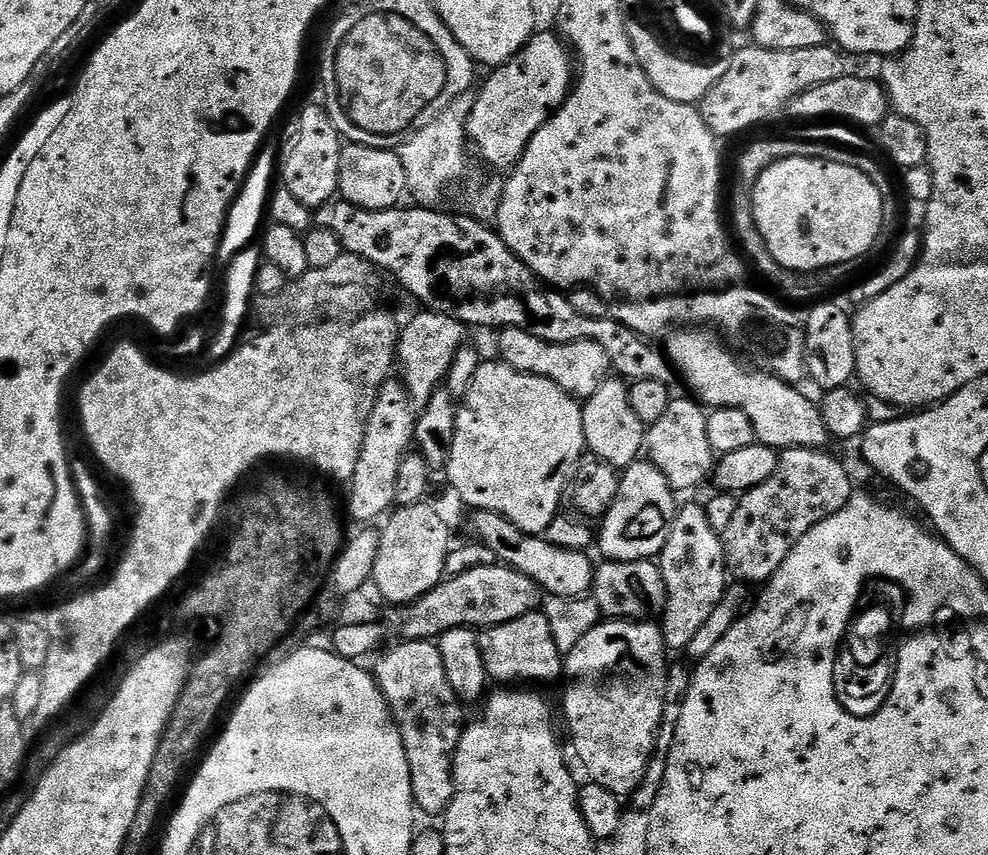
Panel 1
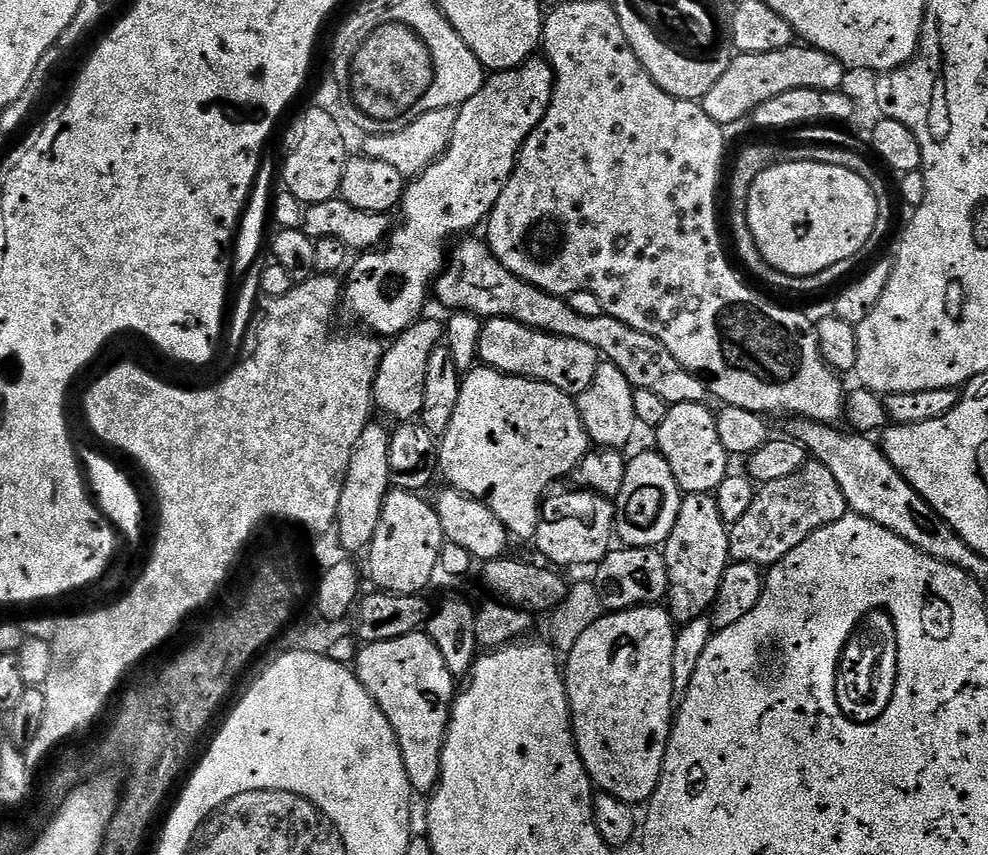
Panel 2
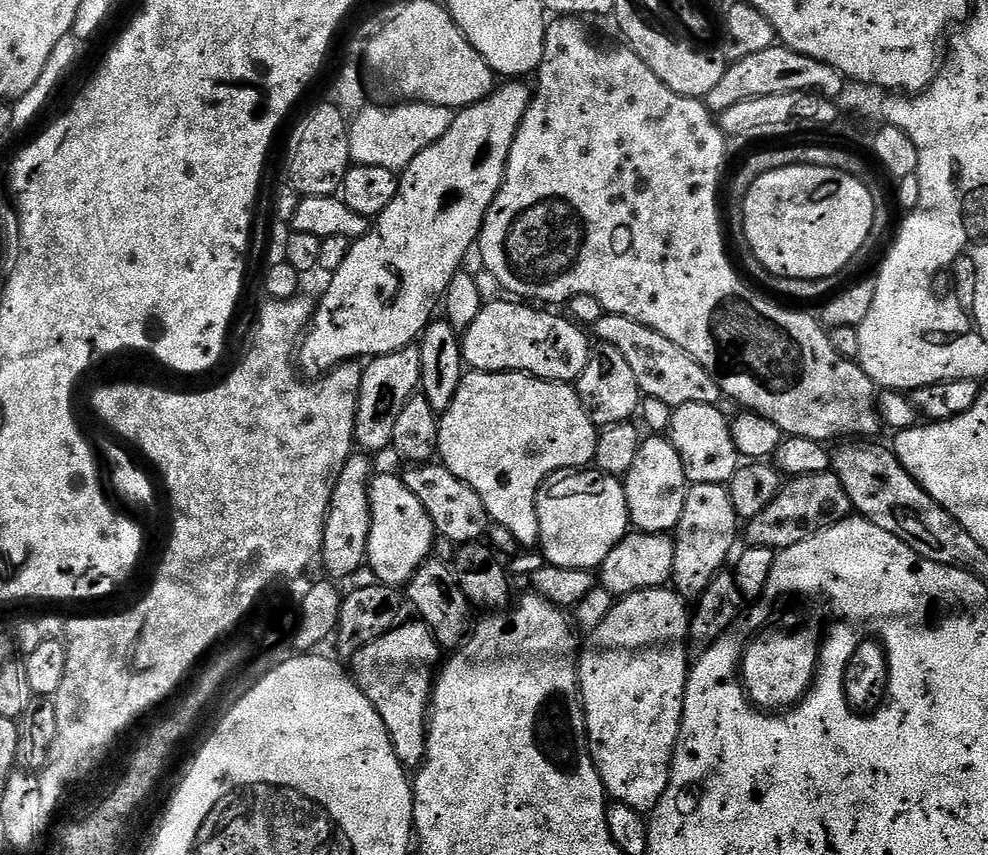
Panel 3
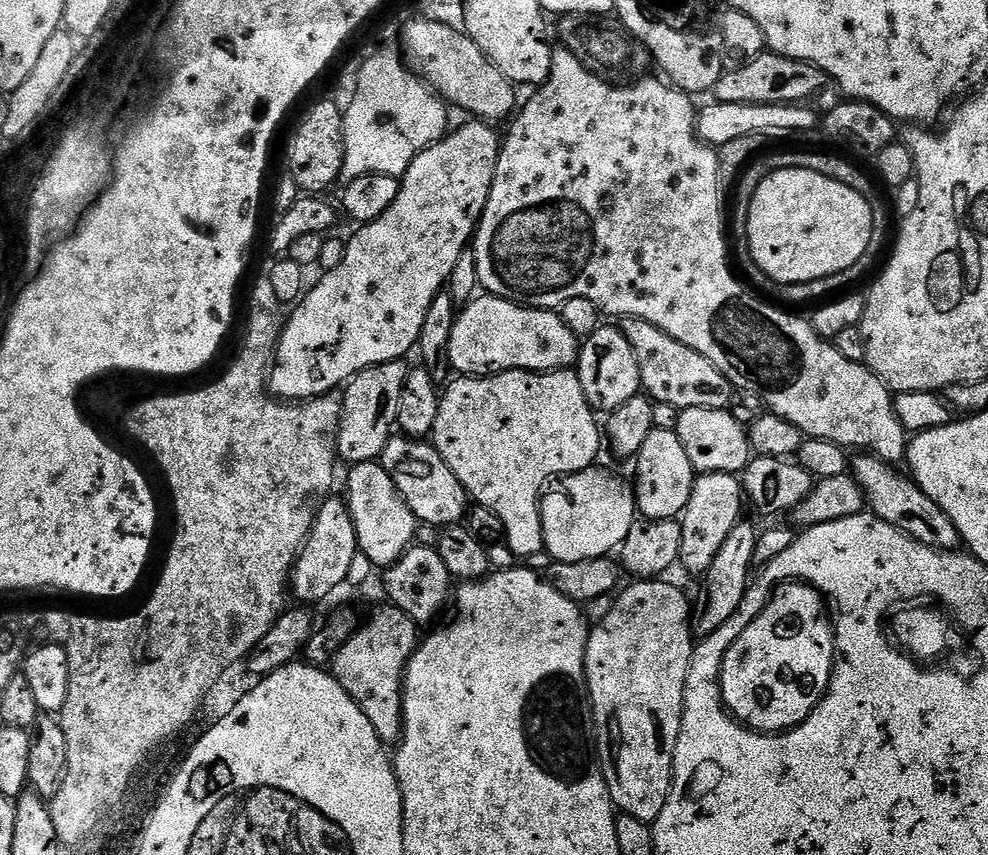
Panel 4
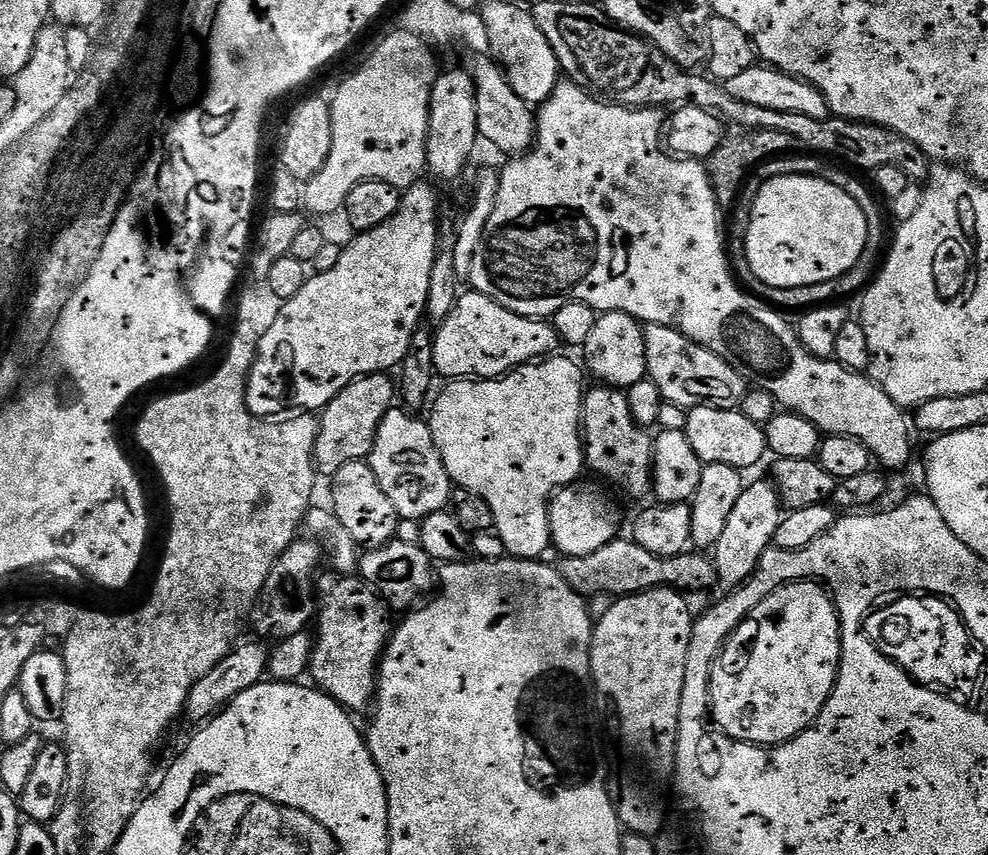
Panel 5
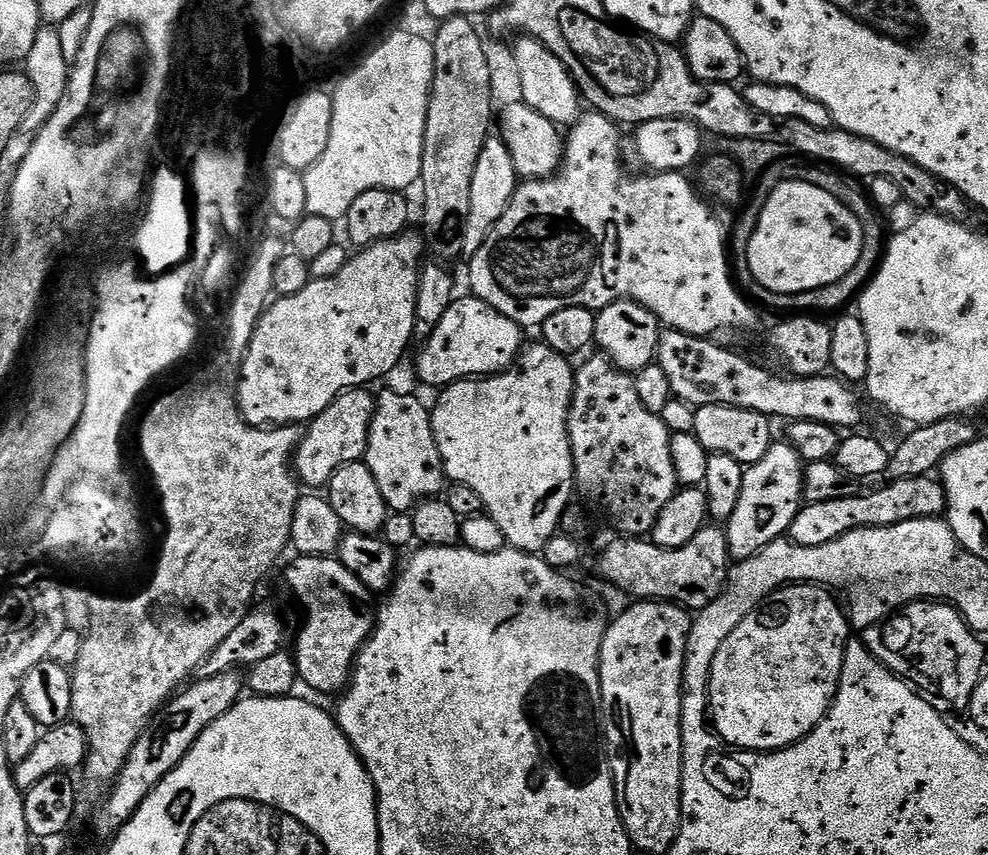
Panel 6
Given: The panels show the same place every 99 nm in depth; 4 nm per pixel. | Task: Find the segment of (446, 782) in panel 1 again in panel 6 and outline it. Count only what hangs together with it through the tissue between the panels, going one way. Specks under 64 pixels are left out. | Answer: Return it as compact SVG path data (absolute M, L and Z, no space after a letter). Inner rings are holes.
M297 555L296 561L288 568L284 580L288 583L290 591L296 595L298 603L304 607L304 625L300 633L295 633L294 655L296 658L296 674L301 681L304 680L316 692L336 692L347 688L356 663L356 656L360 653L360 647L372 634L374 627L374 604L372 608L373 593L353 572L346 570L346 566L338 558L332 556L302 556Z

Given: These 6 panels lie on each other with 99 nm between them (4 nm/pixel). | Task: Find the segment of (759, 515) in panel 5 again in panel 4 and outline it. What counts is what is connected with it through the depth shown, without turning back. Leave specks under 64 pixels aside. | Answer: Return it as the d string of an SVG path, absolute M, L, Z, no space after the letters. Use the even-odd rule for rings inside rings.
M739 522L730 530L726 542L722 542L722 548L715 555L714 562L710 562L703 577L704 597L701 598L700 605L695 605L692 614L693 637L703 638L714 634L714 630L726 626L726 622L730 622L730 618L734 618L734 614L740 611L744 595L748 592L748 575L754 569L757 535L757 529L752 529L746 522Z

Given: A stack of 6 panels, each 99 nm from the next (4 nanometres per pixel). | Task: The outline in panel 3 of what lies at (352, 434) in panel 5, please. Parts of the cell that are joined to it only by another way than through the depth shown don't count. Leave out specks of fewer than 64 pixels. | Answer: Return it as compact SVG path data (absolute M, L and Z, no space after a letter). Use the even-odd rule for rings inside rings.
M409 346L391 352L385 356L371 357L363 365L362 386L358 394L358 414L356 415L356 444L365 453L380 452L392 443L394 426L398 423L398 414L402 406L412 396L417 395L422 374L422 358L420 349Z

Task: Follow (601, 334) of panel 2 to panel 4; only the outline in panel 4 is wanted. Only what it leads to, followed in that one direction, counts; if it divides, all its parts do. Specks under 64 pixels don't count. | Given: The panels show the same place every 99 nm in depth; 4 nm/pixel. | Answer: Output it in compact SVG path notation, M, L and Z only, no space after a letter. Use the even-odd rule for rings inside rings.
M623 317L618 327L624 332L626 342L630 342L630 350L634 350L634 358L638 358L640 382L643 391L655 402L667 402L675 408L693 408L706 406L706 410L728 408L731 405L734 389L720 371L698 350L690 350L690 346L682 346L678 338L670 338L666 330L658 330L658 326L650 326L642 318Z

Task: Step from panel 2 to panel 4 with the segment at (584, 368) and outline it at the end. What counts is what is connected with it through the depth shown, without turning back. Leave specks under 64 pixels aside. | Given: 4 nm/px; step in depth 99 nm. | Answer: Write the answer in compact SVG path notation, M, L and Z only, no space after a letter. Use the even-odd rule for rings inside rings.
M480 294L468 301L456 313L456 321L454 322L454 330L450 330L450 350L448 351L448 364L450 368L456 371L460 376L497 376L503 372L513 372L514 370L522 370L523 372L557 372L560 368L571 369L576 361L580 358L581 337L574 334L574 330L570 330L570 326L566 326L566 322L562 322L559 311L549 310L546 308L525 308L523 304L515 304L512 300L503 300L501 296L491 294Z

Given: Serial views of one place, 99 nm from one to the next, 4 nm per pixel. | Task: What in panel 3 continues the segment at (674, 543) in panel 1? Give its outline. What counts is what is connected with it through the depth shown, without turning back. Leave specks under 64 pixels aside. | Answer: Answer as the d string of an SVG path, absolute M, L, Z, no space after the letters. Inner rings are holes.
M693 484L686 494L686 502L682 506L682 518L678 518L674 529L674 570L671 587L675 588L685 601L699 601L700 595L710 586L710 582L725 567L724 564L733 555L732 547L736 544L736 524L738 517L734 510L734 502L730 502L730 494L723 484Z

